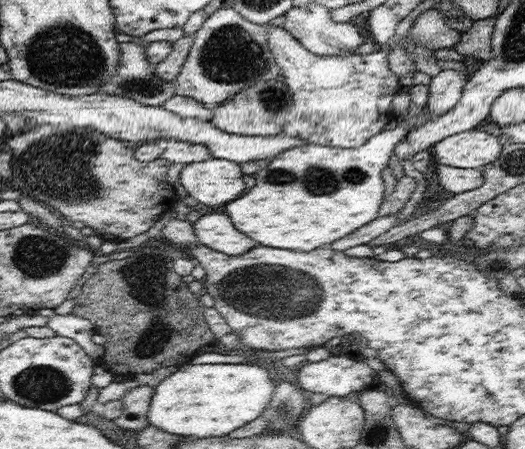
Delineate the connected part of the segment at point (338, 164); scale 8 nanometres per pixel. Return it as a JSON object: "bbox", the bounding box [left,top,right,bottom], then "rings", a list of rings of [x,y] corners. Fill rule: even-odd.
{"bbox":[226,106,430,251],"rings":[[[425,106],[420,111],[420,115],[416,115],[410,123],[404,121],[390,131],[383,130],[375,137],[370,137],[362,147],[358,148],[336,148],[309,142],[300,147],[289,148],[276,159],[270,160],[272,165],[266,165],[264,169],[258,171],[256,187],[248,189],[240,199],[230,201],[226,205],[226,213],[236,229],[240,227],[242,233],[268,247],[312,251],[324,243],[332,243],[378,217],[378,209],[384,200],[382,170],[389,166],[390,155],[406,138],[410,126],[422,126],[428,120],[428,116],[430,113]],[[286,171],[290,171],[292,175],[290,185],[286,183]]]}

